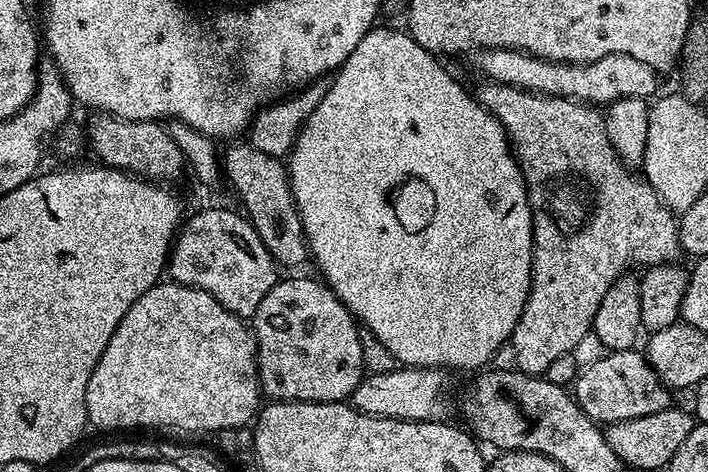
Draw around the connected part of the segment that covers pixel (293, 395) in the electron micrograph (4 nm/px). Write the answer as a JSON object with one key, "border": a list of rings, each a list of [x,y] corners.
{"border":[[[292,274],[289,280],[277,279],[276,285],[262,298],[250,327],[256,338],[256,370],[260,373],[260,390],[273,401],[309,400],[312,404],[335,404],[351,397],[358,382],[364,379],[362,342],[358,321],[331,288],[319,279]]]}

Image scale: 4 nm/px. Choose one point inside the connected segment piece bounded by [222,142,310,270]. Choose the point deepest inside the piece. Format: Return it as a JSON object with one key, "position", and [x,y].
{"position":[260,180]}

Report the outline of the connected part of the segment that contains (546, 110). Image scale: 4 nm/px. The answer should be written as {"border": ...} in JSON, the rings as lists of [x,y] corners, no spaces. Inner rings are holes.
{"border":[[[484,82],[480,89],[475,89],[474,95],[480,105],[487,112],[494,113],[498,122],[504,127],[504,132],[508,135],[508,142],[512,145],[512,151],[516,153],[516,161],[520,164],[524,185],[528,188],[528,201],[532,207],[532,285],[530,294],[526,298],[526,306],[518,318],[518,326],[514,326],[512,331],[510,347],[514,350],[516,368],[519,371],[524,372],[527,376],[543,376],[555,360],[562,358],[562,354],[575,353],[576,347],[583,342],[584,335],[592,332],[594,314],[598,314],[598,306],[602,306],[602,297],[606,295],[606,290],[610,290],[610,286],[615,280],[631,269],[628,268],[631,264],[644,264],[643,266],[667,264],[675,261],[676,255],[681,255],[682,249],[678,238],[680,225],[677,217],[662,203],[643,175],[636,173],[635,176],[632,173],[635,171],[621,160],[614,150],[614,146],[610,146],[610,138],[606,138],[603,115],[593,105],[581,104],[579,100],[568,100],[564,96],[544,96],[541,92],[525,92],[523,88],[491,82]]]}

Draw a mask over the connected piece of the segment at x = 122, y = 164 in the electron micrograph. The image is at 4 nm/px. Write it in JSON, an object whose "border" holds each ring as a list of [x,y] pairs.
{"border":[[[107,114],[93,117],[88,124],[88,140],[96,151],[95,159],[101,165],[153,182],[172,182],[168,180],[174,179],[180,171],[185,171],[186,161],[182,150],[167,134],[163,123],[155,120],[120,120]]]}

